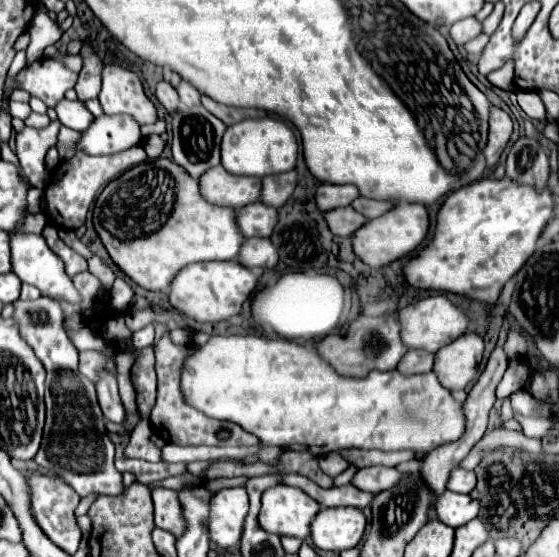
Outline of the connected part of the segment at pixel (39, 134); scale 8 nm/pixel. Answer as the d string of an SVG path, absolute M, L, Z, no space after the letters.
M54 120L46 128L28 128L20 130L16 134L16 154L20 160L22 170L26 172L32 186L46 186L48 184L48 172L44 168L44 156L48 148L56 146L60 122Z

